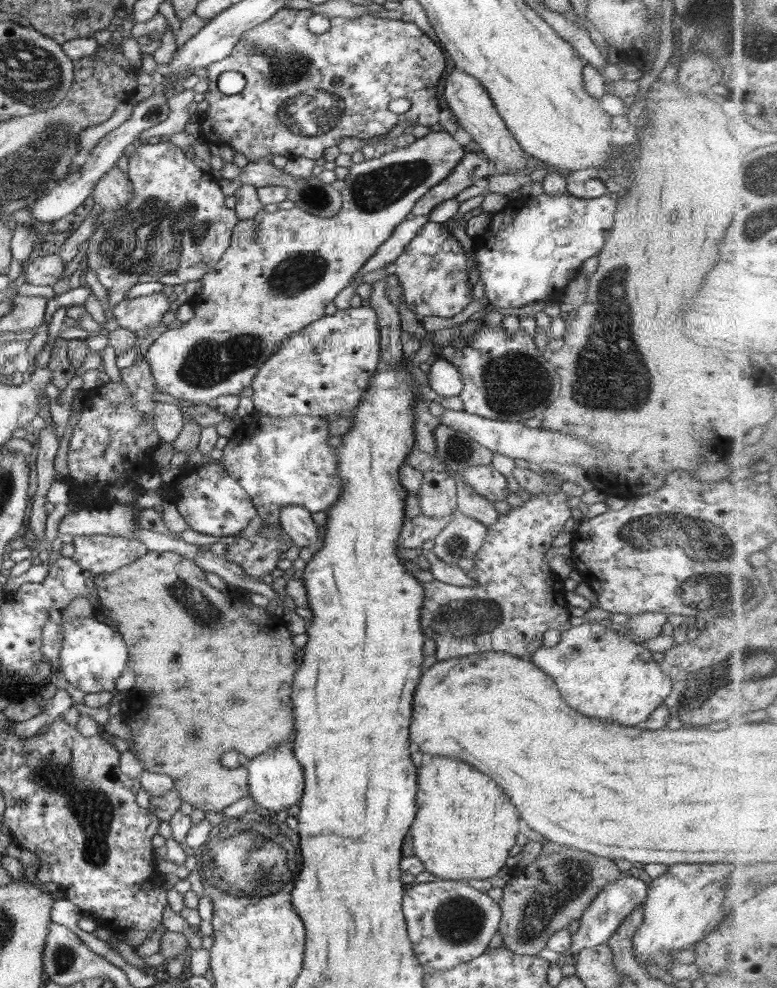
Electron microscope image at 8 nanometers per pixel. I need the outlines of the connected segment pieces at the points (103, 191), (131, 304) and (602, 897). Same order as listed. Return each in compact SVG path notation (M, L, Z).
M116 165L110 169L94 187L96 205L106 211L118 211L133 197L130 177Z
M160 292L124 300L113 308L114 320L120 327L140 332L144 328L156 328L162 324L162 316L168 312L170 302Z
M620 877L618 880L609 882L596 895L588 908L585 908L584 914L579 918L580 926L578 931L571 936L571 947L562 953L564 956L576 955L583 948L590 948L596 945L608 945L612 935L618 930L618 927L624 922L624 919L636 909L640 908L647 897L648 884L633 877Z

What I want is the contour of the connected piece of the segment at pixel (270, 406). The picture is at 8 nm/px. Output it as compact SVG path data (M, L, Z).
M359 306L349 307L346 309L338 309L333 315L324 315L322 318L311 322L308 326L302 328L297 333L291 334L282 344L279 349L270 355L270 358L266 359L266 362L262 363L262 366L258 369L258 372L253 378L251 387L254 390L251 399L253 400L254 410L257 414L267 414L272 418L288 418L289 416L302 415L302 416L326 416L329 414L347 412L358 406L362 394L366 390L369 383L369 378L376 374L378 370L378 355L380 350L379 340L380 333L378 328L377 314L372 307Z

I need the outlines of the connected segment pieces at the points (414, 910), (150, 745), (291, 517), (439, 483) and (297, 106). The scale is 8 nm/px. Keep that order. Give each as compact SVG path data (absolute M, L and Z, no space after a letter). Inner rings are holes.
M462 881L414 882L405 889L402 906L407 933L419 964L436 971L451 970L484 954L501 921L499 902Z
M149 551L138 561L122 566L112 573L95 575L95 583L97 595L101 601L102 612L99 613L101 620L107 618L116 623L114 631L122 635L130 652L127 667L132 668L137 683L128 692L130 706L128 712L124 713L124 717L132 733L133 746L129 750L140 760L144 766L143 770L162 773L172 778L181 800L191 804L194 809L198 808L204 812L221 812L238 800L246 798L249 795L248 771L244 767L234 768L225 765L224 752L236 750L236 752L244 754L250 761L259 754L287 742L294 733L295 721L293 720L290 691L293 689L294 675L303 661L303 650L294 645L293 636L288 630L286 622L281 616L271 615L267 609L258 607L252 602L244 603L234 591L225 594L211 586L206 580L204 569L200 568L194 560L184 558L182 554L176 554L176 552Z
M282 506L278 522L282 532L291 538L296 547L311 549L311 546L314 546L314 553L322 550L323 536L318 533L320 526L312 521L312 514L306 508Z
M423 472L422 487L416 493L421 515L448 518L457 512L456 482L446 472Z
M280 8L274 16L268 21L244 32L244 35L240 37L236 47L232 50L232 54L222 61L214 62L208 67L207 70L207 82L208 82L208 93L206 100L208 101L209 107L204 112L197 122L200 124L200 136L208 144L225 145L235 150L235 152L243 154L249 162L256 162L258 160L271 161L274 155L280 155L284 157L303 157L317 161L324 157L324 150L337 146L343 138L350 136L350 138L359 138L360 140L370 139L373 142L380 139L383 134L390 132L400 121L410 120L413 126L432 126L433 124L439 124L439 114L441 111L440 105L438 104L437 88L442 73L446 68L446 60L442 50L438 48L438 44L434 40L430 40L428 36L420 30L415 23L402 22L402 20L388 20L386 18L378 18L378 16L364 15L360 18L330 18L330 28L328 32L324 34L312 34L308 30L308 19L314 15L314 12L310 9L288 9ZM222 72L240 72L244 78L246 78L246 85L244 90L235 96L227 96L222 94L218 90L217 80ZM399 98L406 98L410 100L410 108L403 114L396 114L388 109L388 104L392 100Z

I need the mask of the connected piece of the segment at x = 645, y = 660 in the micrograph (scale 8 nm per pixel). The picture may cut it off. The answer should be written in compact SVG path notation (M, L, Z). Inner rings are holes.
M586 620L581 626L571 626L569 630L560 634L556 646L548 648L542 645L534 650L528 659L554 679L562 700L570 708L586 716L614 720L616 724L624 726L643 724L654 710L664 704L665 698L673 689L673 680L662 672L659 662L652 658L651 651L638 643L630 642L610 627L600 626L597 622L591 623Z

